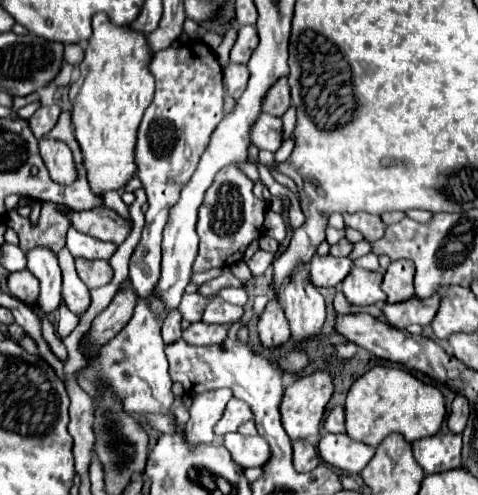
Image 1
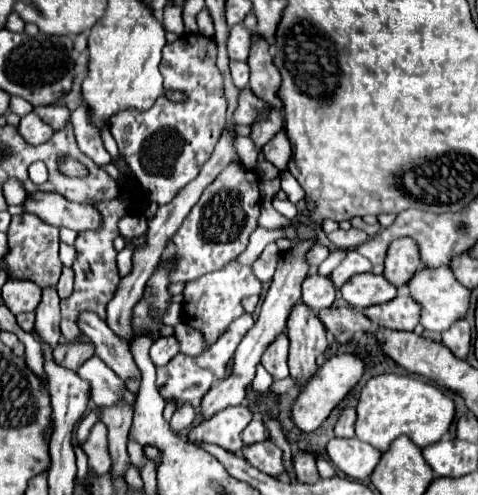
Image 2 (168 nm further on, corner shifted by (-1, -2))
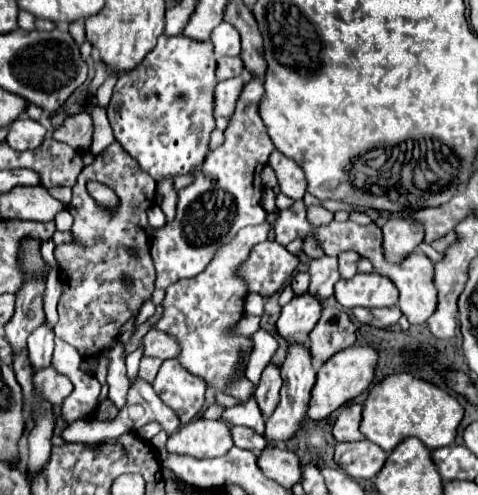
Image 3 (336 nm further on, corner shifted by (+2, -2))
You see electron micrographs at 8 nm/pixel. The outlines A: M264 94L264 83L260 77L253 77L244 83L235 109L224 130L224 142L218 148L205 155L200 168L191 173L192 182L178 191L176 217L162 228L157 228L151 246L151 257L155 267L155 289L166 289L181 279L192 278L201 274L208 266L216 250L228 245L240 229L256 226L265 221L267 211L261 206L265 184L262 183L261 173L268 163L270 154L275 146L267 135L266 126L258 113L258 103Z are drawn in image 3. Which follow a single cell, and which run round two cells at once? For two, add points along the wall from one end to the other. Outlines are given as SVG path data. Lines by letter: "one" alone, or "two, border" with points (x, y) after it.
A: one

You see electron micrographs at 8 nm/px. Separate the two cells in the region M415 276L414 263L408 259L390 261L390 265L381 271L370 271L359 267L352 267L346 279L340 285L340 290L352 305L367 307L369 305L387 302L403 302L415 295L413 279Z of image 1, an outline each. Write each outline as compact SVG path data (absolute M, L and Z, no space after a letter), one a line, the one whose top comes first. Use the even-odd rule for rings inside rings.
M408 259L390 261L383 272L381 288L386 293L387 302L403 302L415 295L413 279L415 276L414 263Z
M352 267L339 289L350 304L367 307L387 301L386 293L381 288L382 281L383 272L381 271Z

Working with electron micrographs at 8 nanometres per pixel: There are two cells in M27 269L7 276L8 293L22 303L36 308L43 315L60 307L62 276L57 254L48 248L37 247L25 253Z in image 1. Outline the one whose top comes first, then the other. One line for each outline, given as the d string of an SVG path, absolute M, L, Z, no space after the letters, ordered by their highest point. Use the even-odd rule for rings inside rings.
M37 247L25 253L27 270L36 275L40 292L36 301L36 311L43 315L60 307L62 296L62 276L57 254L48 248Z
M23 269L7 276L8 293L22 303L35 307L40 292L40 283L35 274Z

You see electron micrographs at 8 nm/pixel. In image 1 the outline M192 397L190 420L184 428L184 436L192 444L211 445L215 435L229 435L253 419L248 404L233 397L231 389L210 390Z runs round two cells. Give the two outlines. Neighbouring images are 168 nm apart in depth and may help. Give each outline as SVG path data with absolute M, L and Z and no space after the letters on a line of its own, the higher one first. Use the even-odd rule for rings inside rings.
M220 388L193 395L189 408L190 420L186 422L185 437L192 444L211 445L214 428L223 416L228 401L233 398L231 389Z
M233 397L228 401L222 418L216 423L216 427L214 428L215 435L224 437L225 435L229 435L229 433L236 432L238 431L238 427L241 427L241 424L249 422L249 419L253 419L253 415L248 404Z

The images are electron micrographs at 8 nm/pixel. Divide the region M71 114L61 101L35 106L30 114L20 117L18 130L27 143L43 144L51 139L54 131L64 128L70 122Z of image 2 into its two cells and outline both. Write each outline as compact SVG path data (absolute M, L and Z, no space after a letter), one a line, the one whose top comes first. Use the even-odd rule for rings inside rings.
M56 101L45 106L35 106L32 112L38 114L54 131L64 128L70 122L70 116L72 114L65 105L62 105L61 101Z
M35 112L20 117L18 130L22 138L32 145L39 145L49 141L54 133L51 126L45 123Z

